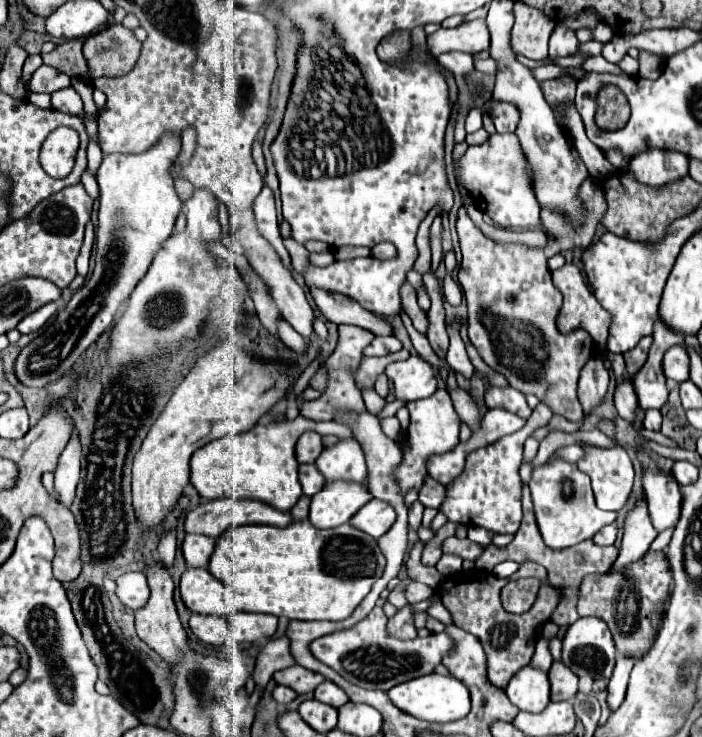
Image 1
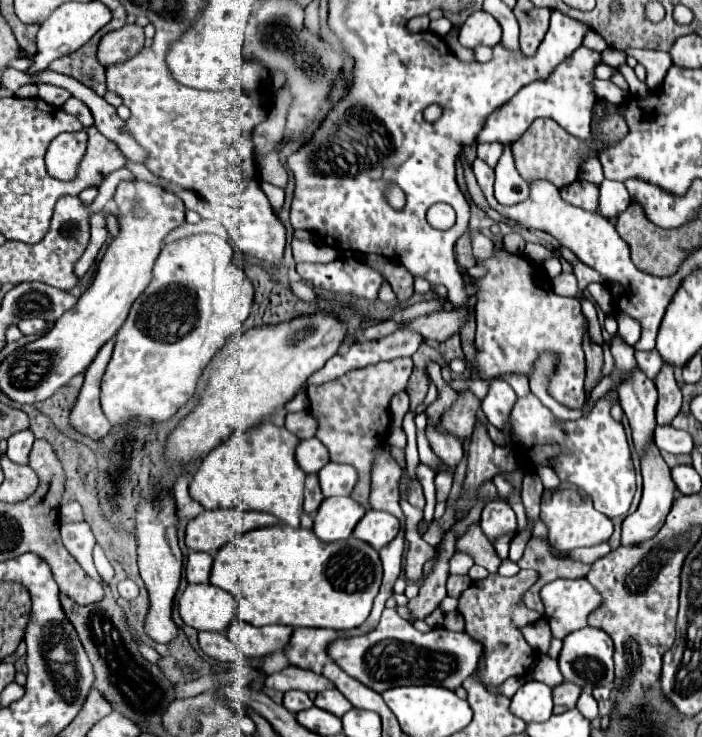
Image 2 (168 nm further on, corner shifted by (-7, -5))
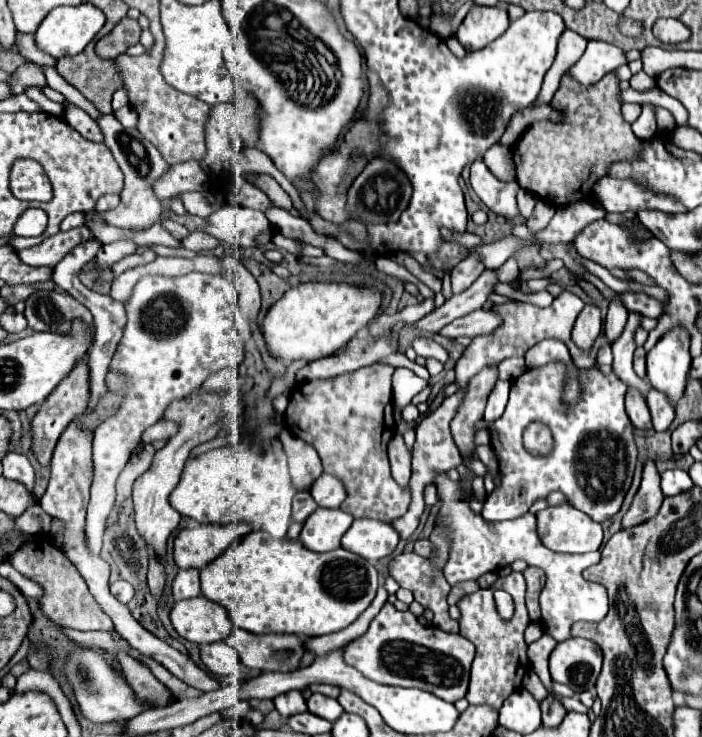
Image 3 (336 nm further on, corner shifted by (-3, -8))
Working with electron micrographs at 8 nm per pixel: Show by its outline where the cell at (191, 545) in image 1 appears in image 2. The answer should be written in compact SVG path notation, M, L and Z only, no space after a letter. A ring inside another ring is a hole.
M190 552L186 564L186 578L190 584L206 584L212 570L212 556L208 552Z

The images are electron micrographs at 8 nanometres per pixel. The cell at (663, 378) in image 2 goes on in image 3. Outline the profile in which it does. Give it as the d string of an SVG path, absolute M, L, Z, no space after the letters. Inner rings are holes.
M656 389L648 391L646 403L648 403L650 415L652 415L652 427L654 427L654 431L666 431L670 427L672 419L674 419L674 407Z

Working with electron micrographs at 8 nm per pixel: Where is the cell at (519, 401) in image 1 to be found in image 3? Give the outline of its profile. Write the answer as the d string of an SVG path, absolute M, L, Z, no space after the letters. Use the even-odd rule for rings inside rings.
M546 363L536 369L526 369L520 377L512 381L510 387L510 401L506 407L506 413L496 419L496 421L478 421L474 427L476 431L486 429L490 435L490 447L496 453L498 459L498 475L500 475L500 485L486 497L482 517L486 521L506 521L506 519L518 519L524 515L536 499L546 499L552 491L564 493L568 503L580 511L584 511L588 517L594 521L602 523L616 515L622 507L624 495L630 489L636 459L638 459L638 449L634 441L634 427L624 411L624 393L626 385L618 379L614 371L604 375L598 367L590 369L578 369L578 383L580 383L580 397L572 407L564 407L562 403L562 393L568 383L568 367L564 363ZM532 421L542 421L550 427L554 435L554 449L548 457L536 457L530 455L524 445L522 445L522 433Z

